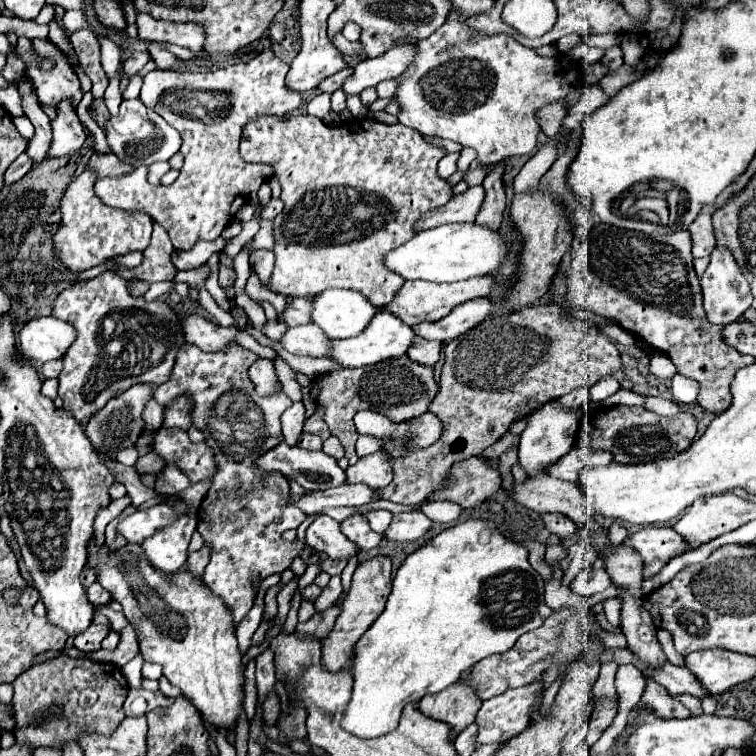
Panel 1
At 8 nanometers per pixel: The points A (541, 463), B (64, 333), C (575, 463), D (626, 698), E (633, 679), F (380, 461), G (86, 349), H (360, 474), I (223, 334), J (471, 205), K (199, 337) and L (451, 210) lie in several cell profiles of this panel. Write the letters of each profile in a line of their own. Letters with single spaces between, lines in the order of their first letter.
A
B
C
D E
F H
G
I K
J L

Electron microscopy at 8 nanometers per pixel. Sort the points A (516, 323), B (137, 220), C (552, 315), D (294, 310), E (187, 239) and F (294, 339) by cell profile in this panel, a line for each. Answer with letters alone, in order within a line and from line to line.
A C
B
D
E
F

